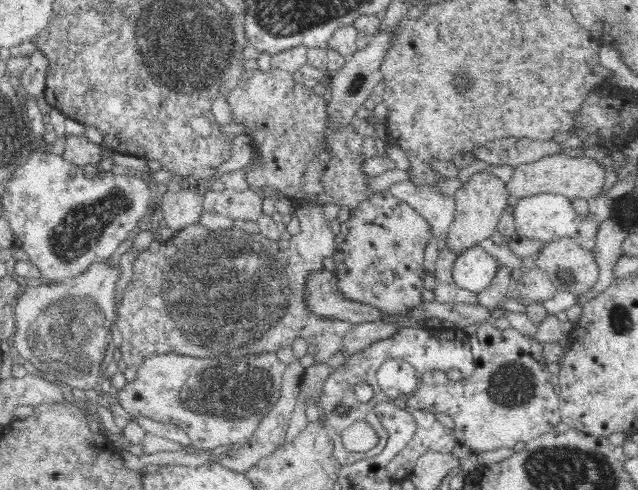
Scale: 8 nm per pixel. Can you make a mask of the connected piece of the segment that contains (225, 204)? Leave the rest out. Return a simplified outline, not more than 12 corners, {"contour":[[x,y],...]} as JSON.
{"contour":[[221,187],[204,194],[204,212],[233,220],[260,235],[256,220],[263,198],[243,192]]}

